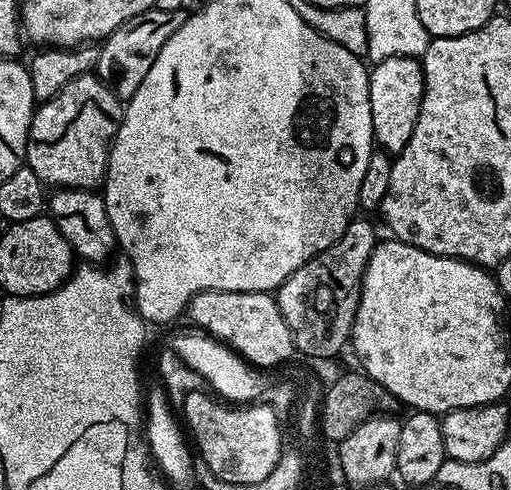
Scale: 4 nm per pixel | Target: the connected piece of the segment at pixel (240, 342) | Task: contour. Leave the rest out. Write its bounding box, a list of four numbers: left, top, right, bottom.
[186,290,294,368]

